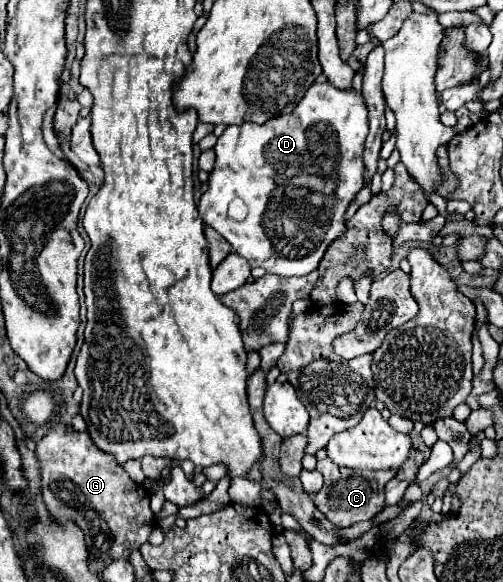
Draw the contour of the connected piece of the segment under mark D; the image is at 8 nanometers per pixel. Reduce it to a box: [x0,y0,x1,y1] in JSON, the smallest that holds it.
[198,83,368,275]

